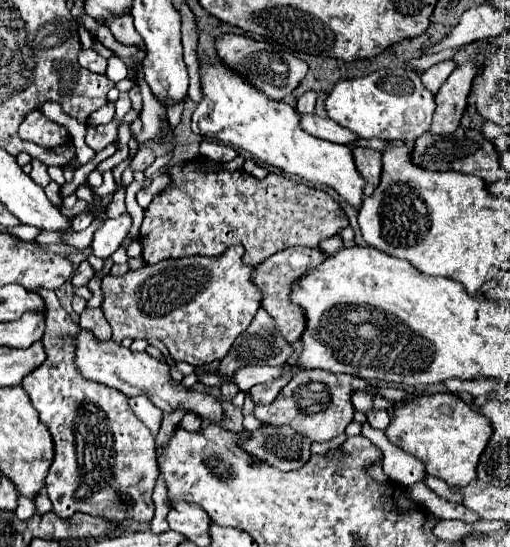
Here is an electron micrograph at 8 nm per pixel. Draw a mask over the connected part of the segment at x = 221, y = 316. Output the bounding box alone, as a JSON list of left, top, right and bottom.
[102,245,262,367]

